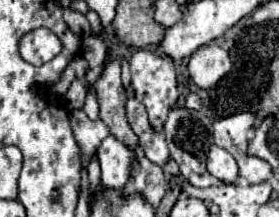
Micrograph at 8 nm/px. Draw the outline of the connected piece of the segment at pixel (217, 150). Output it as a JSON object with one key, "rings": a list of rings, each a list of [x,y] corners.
{"rings":[[[212,145],[208,153],[208,171],[222,183],[234,183],[238,179],[238,165],[234,157],[216,145]]]}

